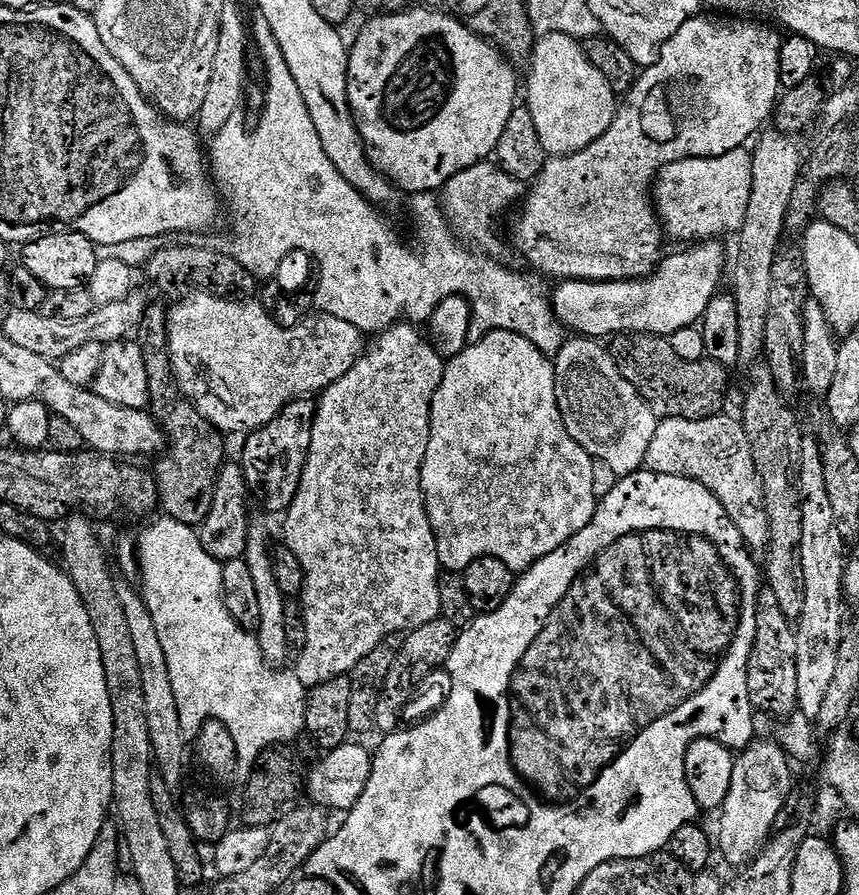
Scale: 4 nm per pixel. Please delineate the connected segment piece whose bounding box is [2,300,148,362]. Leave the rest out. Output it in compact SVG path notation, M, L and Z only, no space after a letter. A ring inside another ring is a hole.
M130 300L108 303L95 307L89 314L74 321L46 318L41 312L22 310L9 311L2 322L2 334L16 346L25 347L34 354L53 362L65 359L79 349L89 346L105 346L113 342L125 341L132 331L139 329L147 312L147 303L134 304Z

